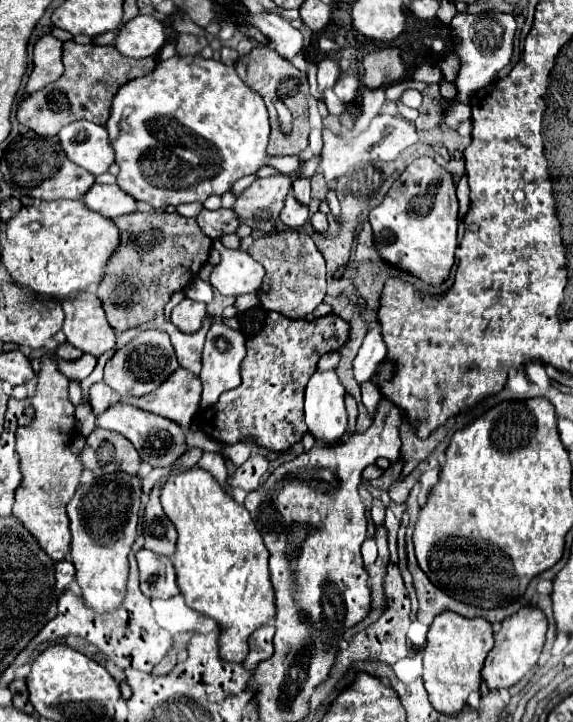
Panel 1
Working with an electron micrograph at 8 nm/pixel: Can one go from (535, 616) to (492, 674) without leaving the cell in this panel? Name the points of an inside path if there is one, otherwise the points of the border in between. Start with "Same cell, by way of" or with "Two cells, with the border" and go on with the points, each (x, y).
Same cell, by way of (527, 641)

